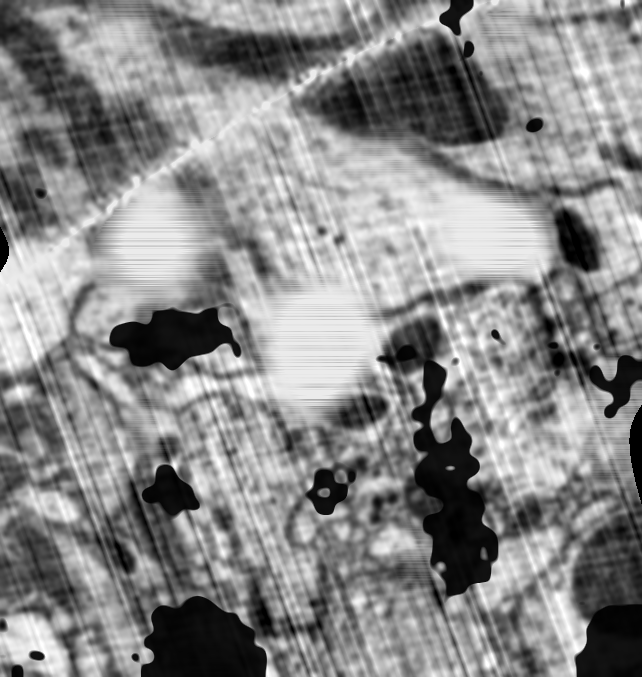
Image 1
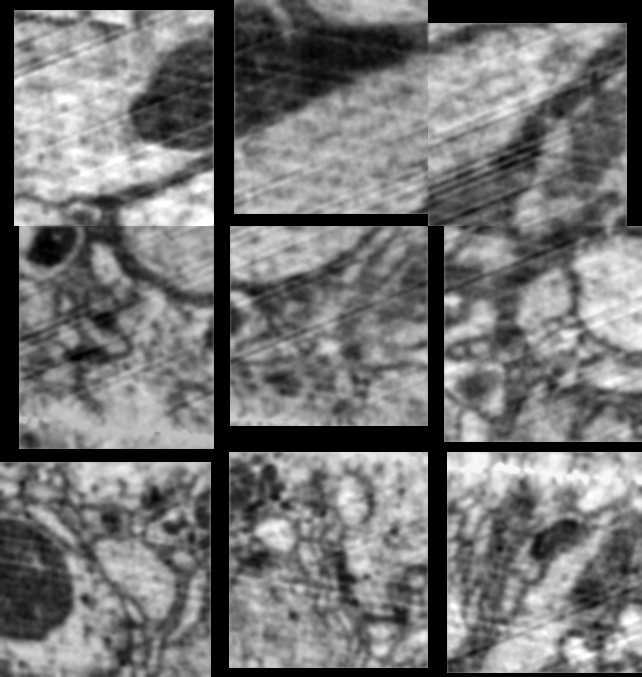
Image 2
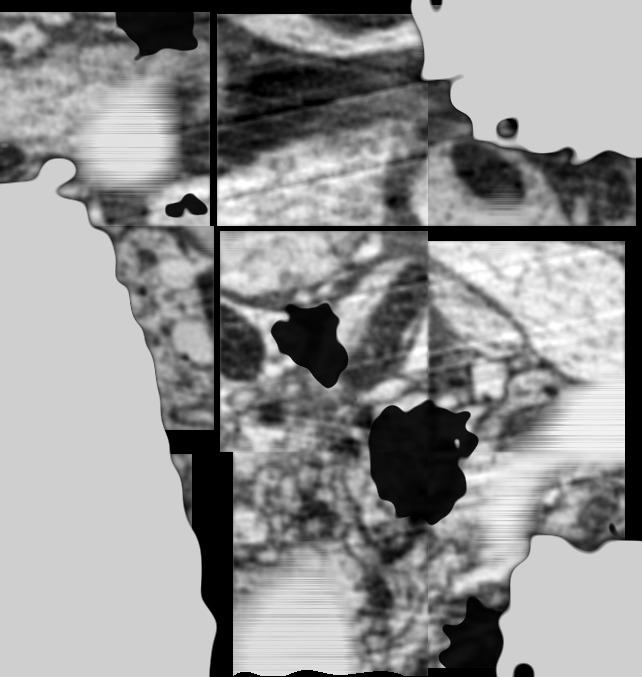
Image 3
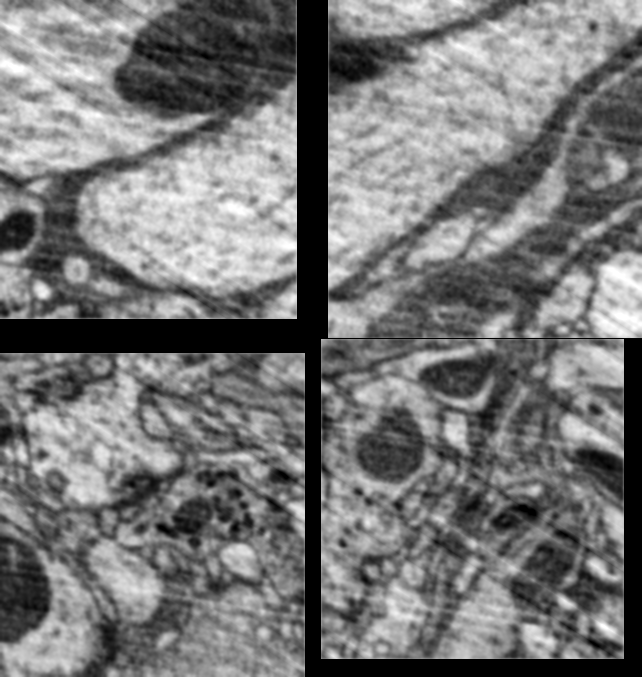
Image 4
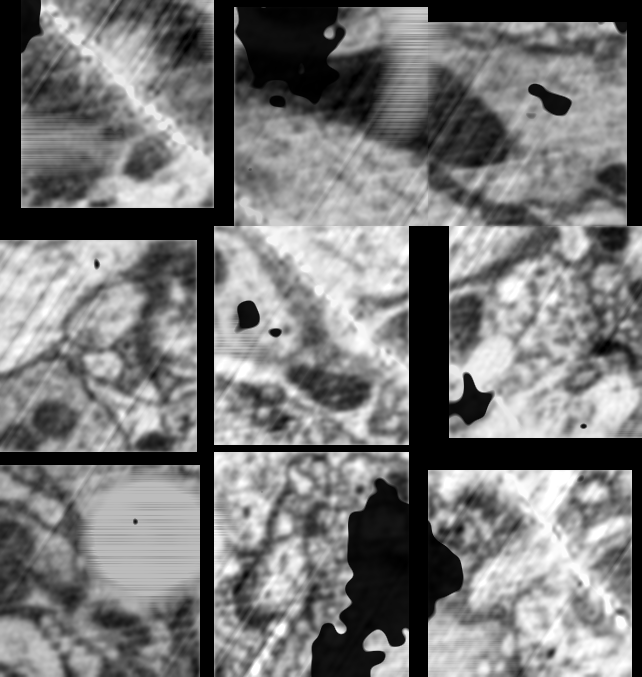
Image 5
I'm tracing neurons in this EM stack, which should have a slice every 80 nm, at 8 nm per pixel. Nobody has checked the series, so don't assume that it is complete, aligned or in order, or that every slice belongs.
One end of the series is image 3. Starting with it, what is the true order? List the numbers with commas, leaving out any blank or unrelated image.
3, 5, 1, 2, 4

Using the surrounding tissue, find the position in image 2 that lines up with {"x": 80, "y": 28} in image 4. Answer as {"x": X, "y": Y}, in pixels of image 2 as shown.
{"x": 106, "y": 56}

